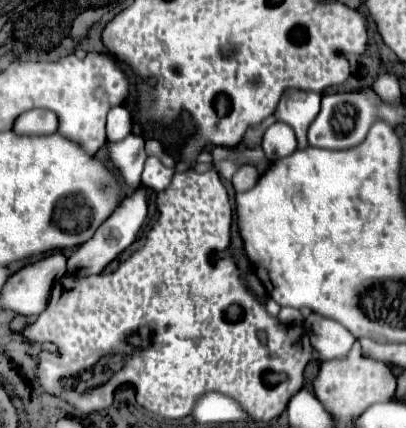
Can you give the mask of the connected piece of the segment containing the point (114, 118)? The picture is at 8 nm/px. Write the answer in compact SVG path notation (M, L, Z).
M115 106L107 114L107 140L119 140L131 134L131 114L123 106Z

